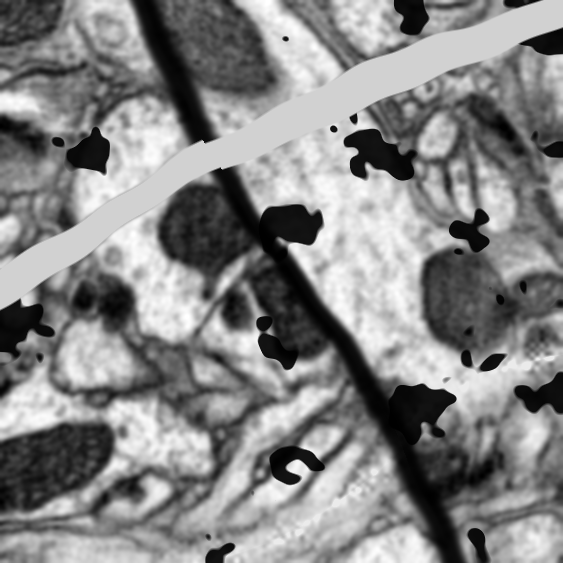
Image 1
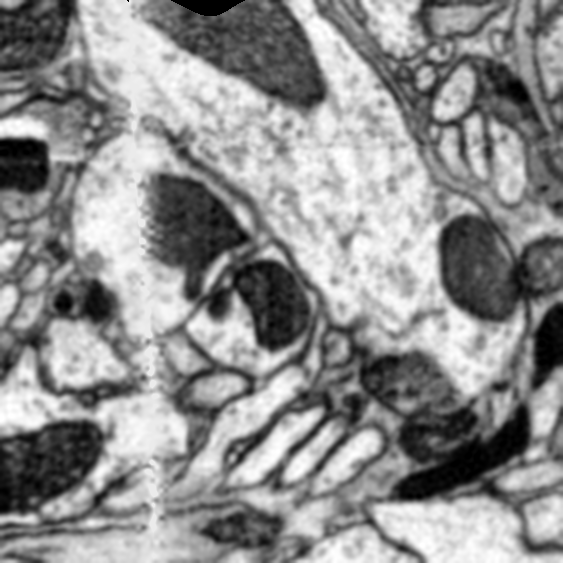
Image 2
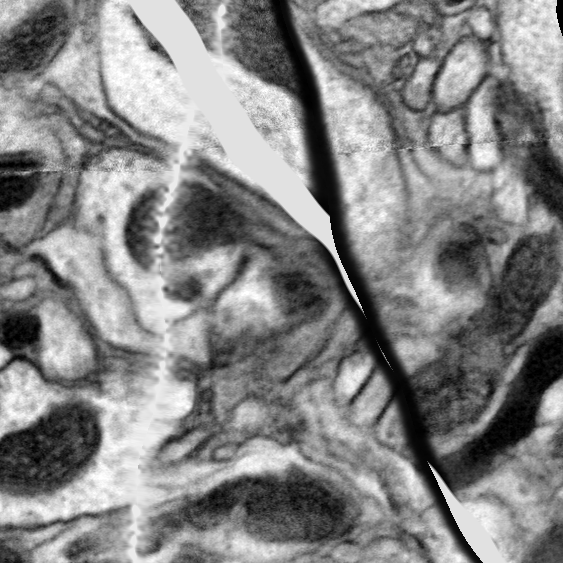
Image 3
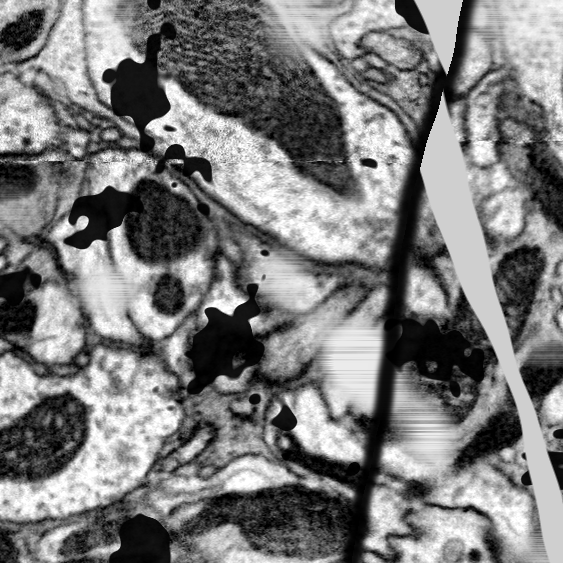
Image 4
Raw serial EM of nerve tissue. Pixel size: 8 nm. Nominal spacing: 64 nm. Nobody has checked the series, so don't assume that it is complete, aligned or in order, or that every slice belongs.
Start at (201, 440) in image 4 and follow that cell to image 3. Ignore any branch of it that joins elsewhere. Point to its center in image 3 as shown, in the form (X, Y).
(182, 447)

